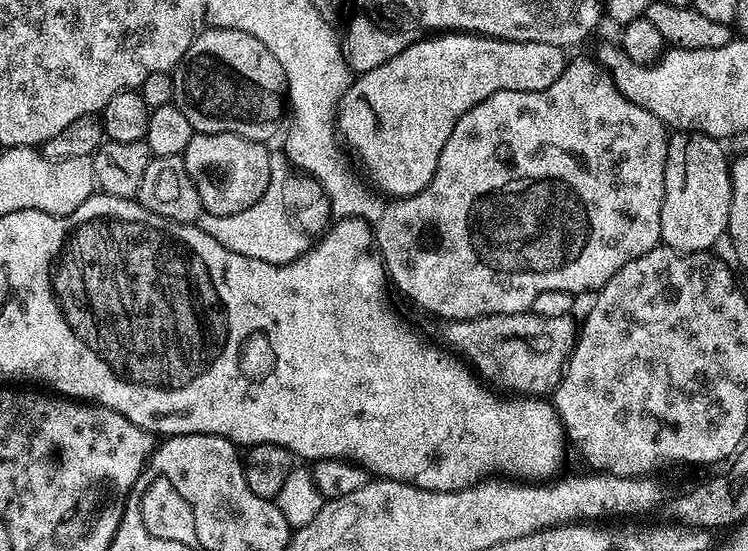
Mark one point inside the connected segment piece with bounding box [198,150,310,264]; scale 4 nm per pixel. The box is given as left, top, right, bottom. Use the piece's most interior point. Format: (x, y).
(267, 231)

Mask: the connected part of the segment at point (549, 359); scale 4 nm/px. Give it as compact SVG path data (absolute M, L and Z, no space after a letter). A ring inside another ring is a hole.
M529 310L505 316L480 316L477 320L454 320L443 325L443 343L453 353L463 357L485 385L504 394L544 398L556 391L558 382L564 377L564 365L568 363L572 347L576 345L578 324L572 319L571 315L562 318L542 318Z

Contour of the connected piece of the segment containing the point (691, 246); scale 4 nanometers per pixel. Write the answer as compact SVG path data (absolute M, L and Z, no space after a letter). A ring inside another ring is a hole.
M673 131L668 137L668 153L666 154L666 186L664 187L664 197L662 198L662 230L660 239L663 247L672 248L675 252L706 252L715 249L715 244L719 242L728 231L728 219L730 218L730 202L732 201L732 173L730 171L730 156L724 153L724 148L719 139L715 136L707 136L701 132Z

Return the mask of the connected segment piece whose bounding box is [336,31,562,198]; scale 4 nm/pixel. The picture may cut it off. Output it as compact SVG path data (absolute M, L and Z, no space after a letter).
M451 31L429 36L432 36L429 40L413 39L408 48L390 58L390 62L359 73L341 98L336 113L336 126L343 143L356 151L369 178L388 198L413 196L428 185L430 178L434 178L434 170L438 170L438 158L442 158L446 138L450 138L454 126L458 126L458 118L462 118L466 110L478 106L478 102L495 92L521 86L523 91L533 92L560 77L561 53L552 44L526 44Z

